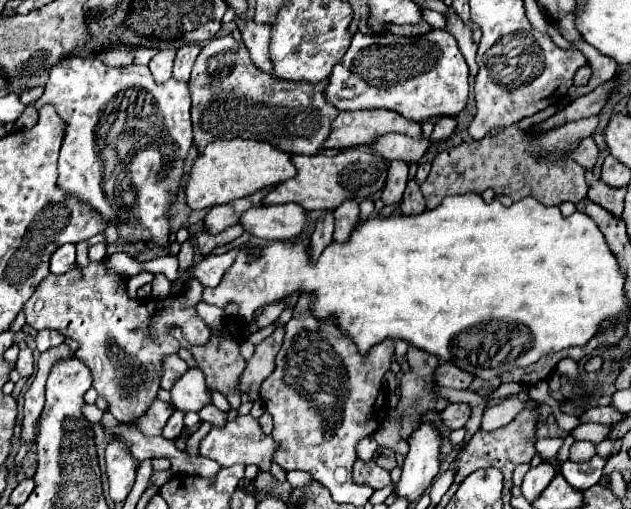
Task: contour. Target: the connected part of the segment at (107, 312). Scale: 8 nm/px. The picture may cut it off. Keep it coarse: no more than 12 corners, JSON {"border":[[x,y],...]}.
{"border":[[103,263],[49,273],[29,327],[79,343],[119,423],[159,391],[169,329],[211,329],[201,283],[163,303],[131,299]]}

